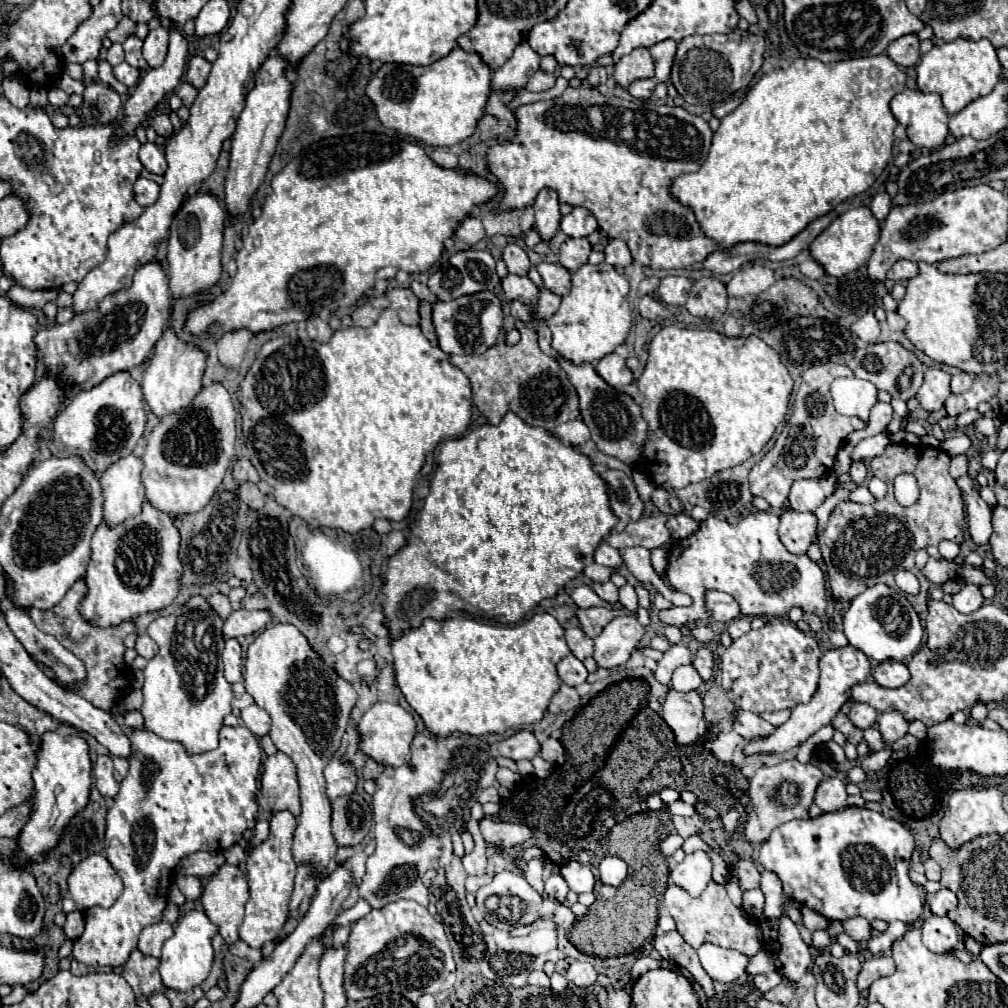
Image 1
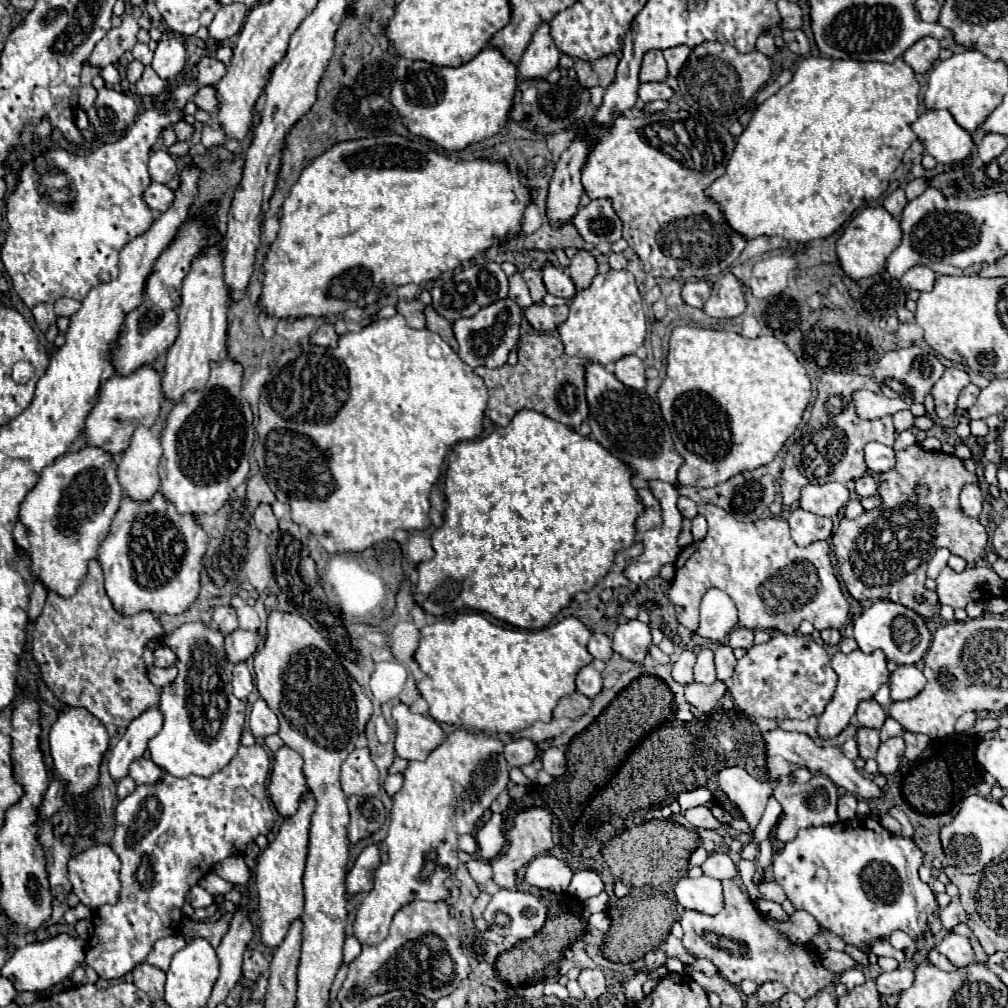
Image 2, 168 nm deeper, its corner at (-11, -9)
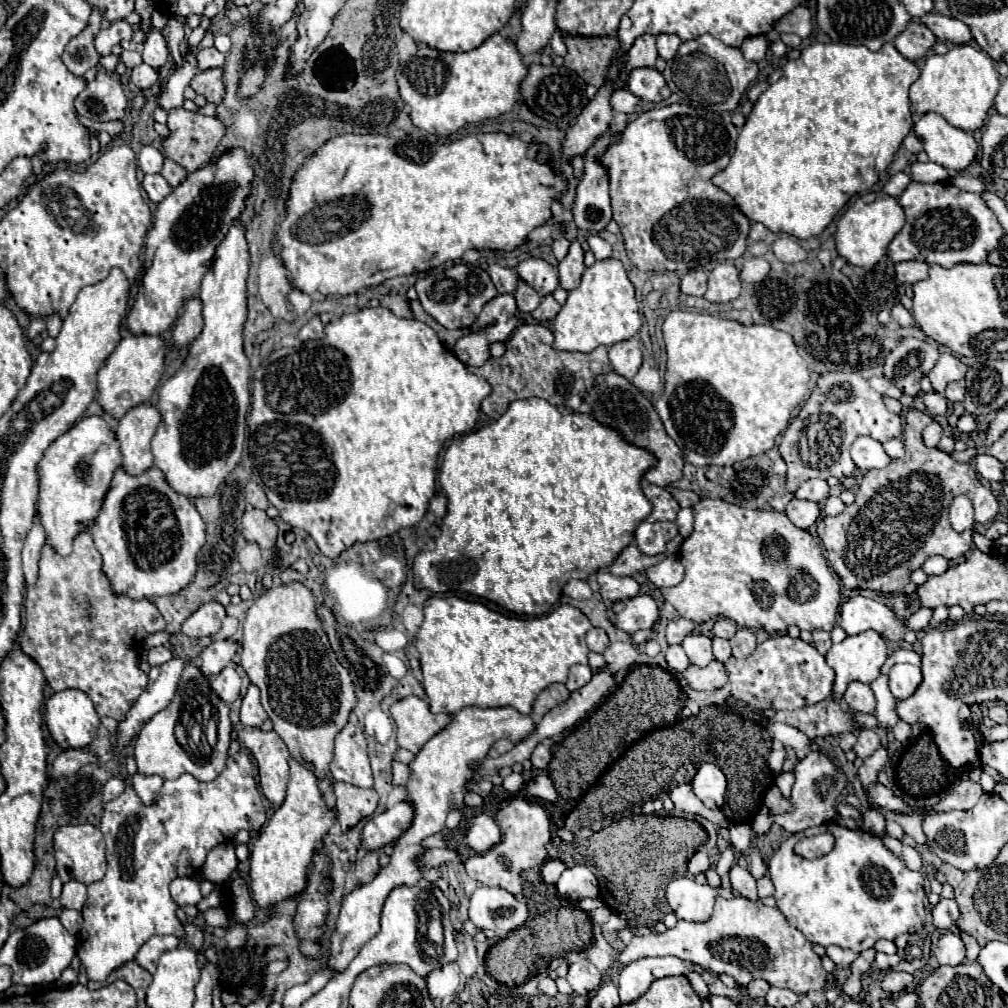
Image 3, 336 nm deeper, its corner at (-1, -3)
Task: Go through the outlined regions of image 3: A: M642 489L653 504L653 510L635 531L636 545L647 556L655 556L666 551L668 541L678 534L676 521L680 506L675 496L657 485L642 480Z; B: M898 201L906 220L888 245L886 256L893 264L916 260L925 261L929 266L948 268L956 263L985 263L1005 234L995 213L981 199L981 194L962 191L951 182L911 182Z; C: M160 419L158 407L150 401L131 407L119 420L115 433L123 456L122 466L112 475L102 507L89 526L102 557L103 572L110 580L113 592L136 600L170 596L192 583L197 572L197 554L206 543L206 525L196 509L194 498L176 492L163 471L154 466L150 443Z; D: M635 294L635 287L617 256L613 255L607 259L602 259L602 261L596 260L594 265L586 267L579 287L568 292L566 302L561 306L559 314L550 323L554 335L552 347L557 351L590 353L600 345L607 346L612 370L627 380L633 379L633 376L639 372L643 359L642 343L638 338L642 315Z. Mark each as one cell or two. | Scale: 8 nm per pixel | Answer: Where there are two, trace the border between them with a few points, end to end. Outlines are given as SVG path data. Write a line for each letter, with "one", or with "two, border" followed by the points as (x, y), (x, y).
A: two, border (645, 521), (670, 520), (673, 522)
B: one
C: two, border (121, 466), (131, 474), (137, 474), (151, 465), (153, 466)
D: two, border (637, 337), (634, 335), (619, 340), (608, 348)

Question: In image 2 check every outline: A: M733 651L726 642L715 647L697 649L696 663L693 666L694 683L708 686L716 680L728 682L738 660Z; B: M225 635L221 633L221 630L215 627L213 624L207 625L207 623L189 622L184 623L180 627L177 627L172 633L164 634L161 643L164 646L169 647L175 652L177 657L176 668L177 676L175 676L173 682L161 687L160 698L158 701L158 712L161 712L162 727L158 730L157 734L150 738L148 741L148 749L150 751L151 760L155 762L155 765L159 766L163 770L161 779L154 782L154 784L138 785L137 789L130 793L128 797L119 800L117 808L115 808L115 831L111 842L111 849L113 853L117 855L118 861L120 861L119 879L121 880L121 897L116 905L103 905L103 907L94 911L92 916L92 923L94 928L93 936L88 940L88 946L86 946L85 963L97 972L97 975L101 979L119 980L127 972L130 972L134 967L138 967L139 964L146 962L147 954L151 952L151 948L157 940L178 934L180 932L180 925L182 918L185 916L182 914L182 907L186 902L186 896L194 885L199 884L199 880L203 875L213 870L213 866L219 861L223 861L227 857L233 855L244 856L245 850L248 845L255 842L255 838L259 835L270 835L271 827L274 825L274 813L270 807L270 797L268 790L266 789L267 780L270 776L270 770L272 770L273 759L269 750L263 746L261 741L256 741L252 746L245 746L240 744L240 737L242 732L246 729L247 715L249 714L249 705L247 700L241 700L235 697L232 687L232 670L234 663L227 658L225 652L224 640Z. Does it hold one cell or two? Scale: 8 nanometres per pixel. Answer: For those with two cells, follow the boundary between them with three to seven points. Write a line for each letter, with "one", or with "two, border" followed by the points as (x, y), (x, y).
A: two, border (713, 647), (714, 663), (716, 679)
B: two, border (240, 744), (227, 764), (209, 776), (196, 774), (174, 776), (166, 770), (163, 771)

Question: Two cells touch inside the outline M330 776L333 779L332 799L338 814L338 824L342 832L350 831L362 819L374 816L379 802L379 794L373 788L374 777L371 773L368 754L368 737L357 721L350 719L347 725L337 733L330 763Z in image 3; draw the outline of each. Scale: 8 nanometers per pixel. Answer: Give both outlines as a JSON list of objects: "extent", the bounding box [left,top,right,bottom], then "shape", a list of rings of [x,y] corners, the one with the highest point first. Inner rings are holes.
[{"extent":[330,719,373,788],"shape":[[[350,719],[337,733],[330,763],[333,781],[351,783],[356,787],[373,788],[368,754],[368,737],[357,721]]]},{"extent":[332,781,379,832],"shape":[[[343,781],[332,782],[332,799],[342,832],[350,831],[362,819],[374,816],[379,794],[374,788],[356,787]]]}]

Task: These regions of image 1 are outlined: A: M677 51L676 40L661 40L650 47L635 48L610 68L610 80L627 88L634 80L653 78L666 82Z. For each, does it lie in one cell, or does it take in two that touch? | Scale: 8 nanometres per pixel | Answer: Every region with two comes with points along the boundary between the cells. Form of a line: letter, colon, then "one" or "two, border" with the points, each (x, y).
A: two, border (649, 47), (648, 51), (654, 64), (655, 76)

